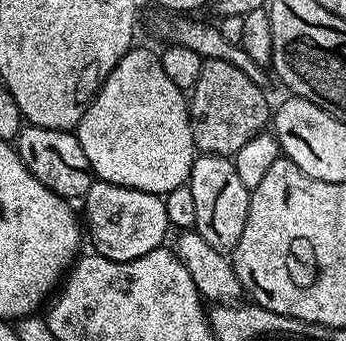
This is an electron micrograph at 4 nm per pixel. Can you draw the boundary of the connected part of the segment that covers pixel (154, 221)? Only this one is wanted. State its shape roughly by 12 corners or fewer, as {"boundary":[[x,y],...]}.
{"boundary":[[95,179],[85,225],[98,256],[132,261],[169,234],[160,194]]}

